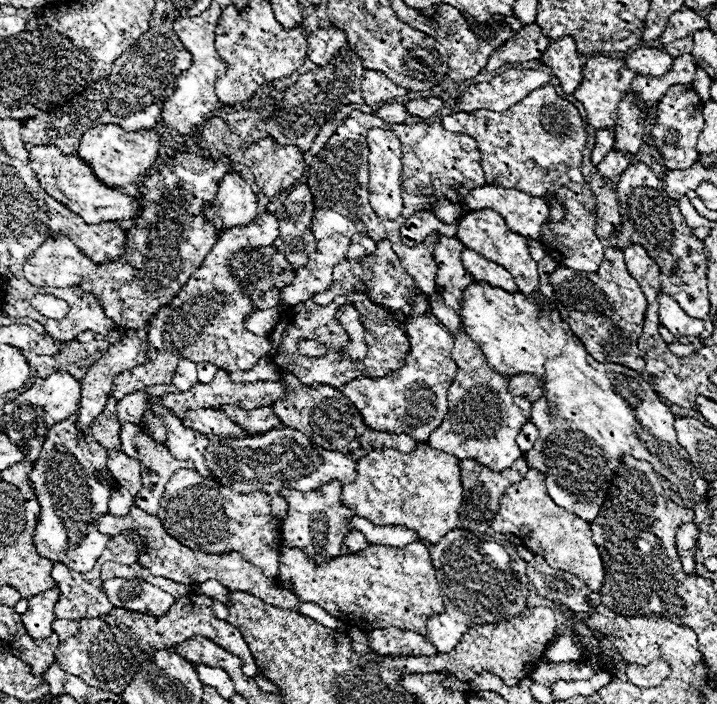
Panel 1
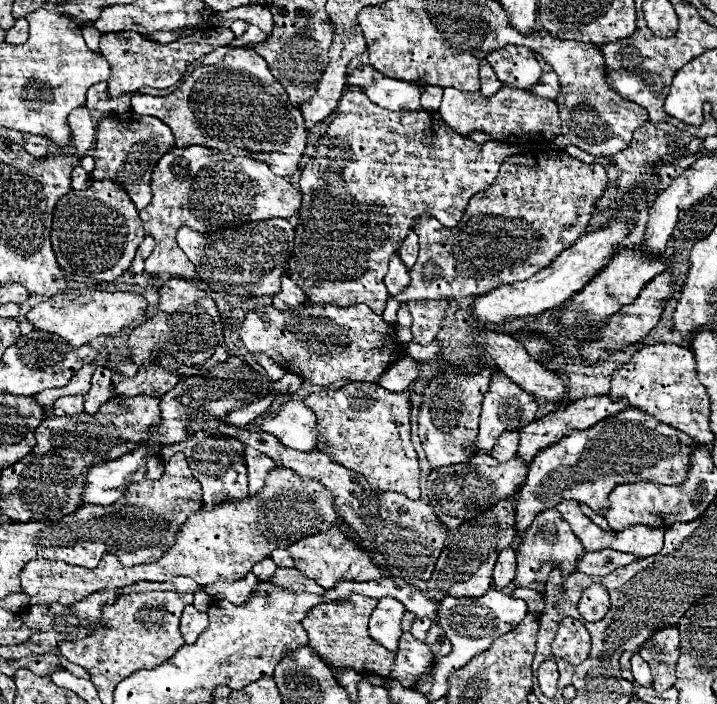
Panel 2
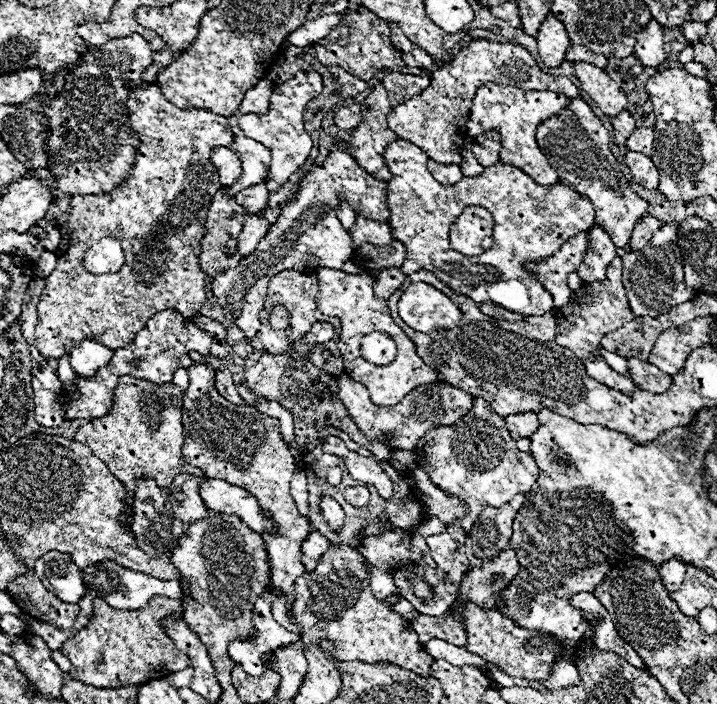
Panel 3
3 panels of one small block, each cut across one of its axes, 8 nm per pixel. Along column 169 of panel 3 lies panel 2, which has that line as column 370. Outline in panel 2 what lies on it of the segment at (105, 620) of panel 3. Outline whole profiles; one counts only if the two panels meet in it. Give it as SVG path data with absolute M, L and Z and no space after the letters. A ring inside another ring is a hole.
M352 596L348 604L320 604L312 608L312 612L302 620L304 630L310 638L310 648L318 652L318 656L334 670L334 674L342 674L344 670L354 670L362 676L378 674L390 676L390 666L396 660L396 652L386 650L368 634L368 618L376 608L378 600L366 596Z

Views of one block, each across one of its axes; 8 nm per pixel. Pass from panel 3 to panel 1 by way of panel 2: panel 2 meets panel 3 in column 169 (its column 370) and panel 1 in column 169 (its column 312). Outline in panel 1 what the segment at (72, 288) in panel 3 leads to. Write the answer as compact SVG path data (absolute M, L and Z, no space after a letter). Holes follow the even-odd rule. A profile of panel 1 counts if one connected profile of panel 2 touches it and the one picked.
M188 146L174 152L174 156L158 160L160 162L142 176L136 196L142 208L140 214L132 218L132 228L126 230L126 250L118 260L96 264L74 246L70 236L58 234L46 238L46 242L26 258L26 280L34 286L80 286L98 298L116 330L138 330L148 324L148 320L180 292L216 244L216 228L212 220L206 220L204 208L214 200L218 180L230 170L228 154L202 158L190 152Z

